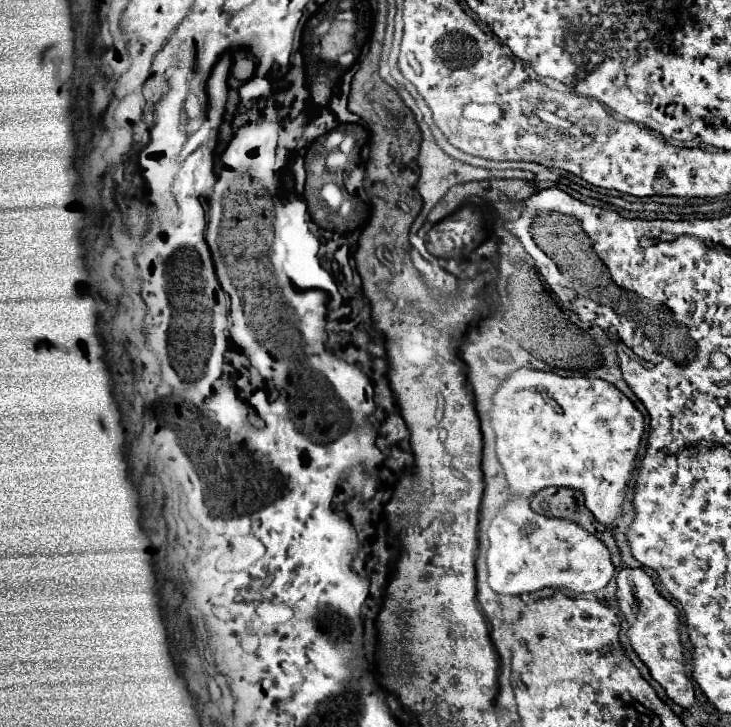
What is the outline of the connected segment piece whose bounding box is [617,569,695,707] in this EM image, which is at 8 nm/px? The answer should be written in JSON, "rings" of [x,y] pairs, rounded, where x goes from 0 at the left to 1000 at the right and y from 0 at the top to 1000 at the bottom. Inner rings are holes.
{"rings":[[[850,783],[850,788],[844,791],[844,827],[847,838],[852,840],[860,857],[858,876],[863,882],[863,890],[874,901],[874,906],[888,917],[891,931],[912,950],[912,956],[926,970],[945,972],[951,964],[951,953],[934,917],[926,838],[899,816],[891,794],[880,783]]]}

